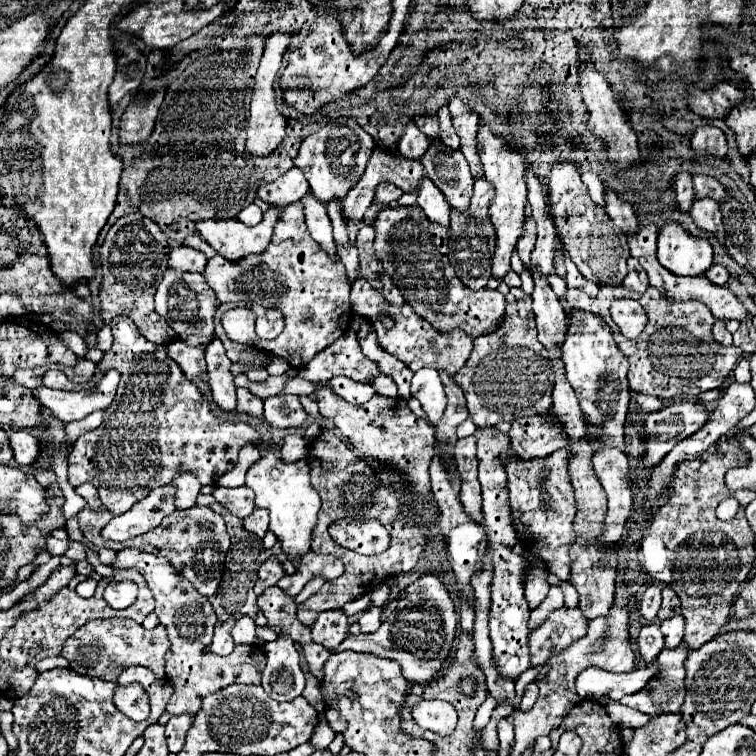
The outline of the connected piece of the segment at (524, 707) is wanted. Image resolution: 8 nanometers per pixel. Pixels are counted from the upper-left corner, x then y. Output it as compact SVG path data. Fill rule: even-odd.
M530 682L530 684L526 686L526 694L524 694L522 702L520 702L520 710L522 710L522 712L528 712L528 710L530 710L532 706L534 706L536 698L538 698L538 690L536 690L536 682Z

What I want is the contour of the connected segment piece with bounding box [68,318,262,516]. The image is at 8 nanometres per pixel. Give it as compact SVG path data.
M114 318L110 326L114 334L114 346L110 352L104 354L104 360L96 366L96 376L90 382L86 382L84 388L96 386L100 378L112 368L122 374L122 380L118 386L116 402L112 402L112 406L104 410L104 424L94 432L82 434L70 450L68 478L72 486L80 486L84 482L94 484L102 504L114 516L118 516L128 512L154 488L170 484L174 476L180 472L194 472L202 484L214 484L222 474L234 468L240 448L248 444L262 444L260 434L252 426L244 422L230 422L226 418L216 418L208 402L200 394L200 390L184 376L184 372L176 366L176 362L172 362L170 358L156 360L148 352L148 340L144 340L144 336L138 334L132 322L128 322L126 318Z

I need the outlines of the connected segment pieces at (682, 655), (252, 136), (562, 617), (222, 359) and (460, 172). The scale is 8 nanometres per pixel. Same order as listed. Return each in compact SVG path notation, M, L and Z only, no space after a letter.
M680 644L674 650L662 650L656 662L660 664L660 678L652 678L652 682L640 690L640 694L620 698L620 704L640 710L648 716L656 716L662 712L680 712L684 702L684 660L688 658L690 648Z
M274 34L266 40L264 56L260 60L260 68L254 76L254 90L252 90L252 102L250 102L250 118L248 118L248 138L246 138L246 150L254 156L270 156L284 140L284 128L286 118L280 116L276 102L274 102L274 80L282 66L282 56L290 46L290 34Z
M558 608L548 620L530 636L532 668L544 666L552 656L560 654L572 642L584 638L588 632L588 618L582 616L580 608Z
M218 338L212 340L206 348L206 366L210 376L210 388L214 404L224 412L236 410L236 386L234 376L230 374L230 360L226 356L226 350Z
M438 142L428 148L428 154L424 154L424 160L420 162L426 176L438 186L448 204L458 212L468 210L474 178L464 154L460 150L448 150Z

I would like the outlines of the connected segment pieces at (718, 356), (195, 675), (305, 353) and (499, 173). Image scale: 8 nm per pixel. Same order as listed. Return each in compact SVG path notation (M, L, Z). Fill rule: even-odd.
M604 286L600 288L600 294L596 298L588 298L582 290L570 288L566 292L568 306L574 310L584 310L590 314L596 314L604 320L604 324L612 330L614 342L620 348L620 352L628 358L630 368L628 368L628 382L630 390L640 392L640 394L650 394L660 400L670 400L678 394L688 394L688 396L698 396L706 390L720 388L722 382L730 376L734 366L740 362L744 352L736 346L720 346L712 338L712 324L714 318L702 302L664 302L660 298L658 290L652 290L652 286L644 294L628 292L624 286ZM608 298L634 298L642 304L648 316L648 324L644 332L634 338L626 340L616 324L610 318L608 308Z
M124 548L118 552L116 560L110 564L114 568L136 568L148 588L156 598L156 616L166 628L172 642L172 656L166 660L166 678L176 686L174 696L168 702L168 712L172 716L190 714L194 716L200 710L202 698L222 690L230 684L260 684L264 672L264 652L258 646L238 646L228 658L220 658L208 650L212 644L212 634L216 626L216 612L208 598L204 598L192 582L188 582L176 568L162 556L152 556L138 548Z
M292 202L280 208L280 218L274 226L272 240L268 250L256 258L244 258L244 262L228 262L226 258L214 256L206 266L206 282L216 292L218 302L258 302L266 308L280 308L284 314L284 332L272 340L270 348L276 356L288 360L292 368L304 368L318 352L330 346L336 338L346 332L346 322L352 322L352 304L350 304L350 284L346 280L344 264L338 256L328 256L322 246L308 234L304 226L304 212L300 202Z
M480 124L478 130L478 154L480 162L484 168L484 178L494 186L496 196L488 206L490 222L496 232L496 252L492 258L492 278L502 280L506 272L510 270L510 258L516 248L518 238L522 236L522 224L526 220L524 210L526 210L526 182L524 182L524 152L516 148L506 148L504 140L494 136L486 124Z

